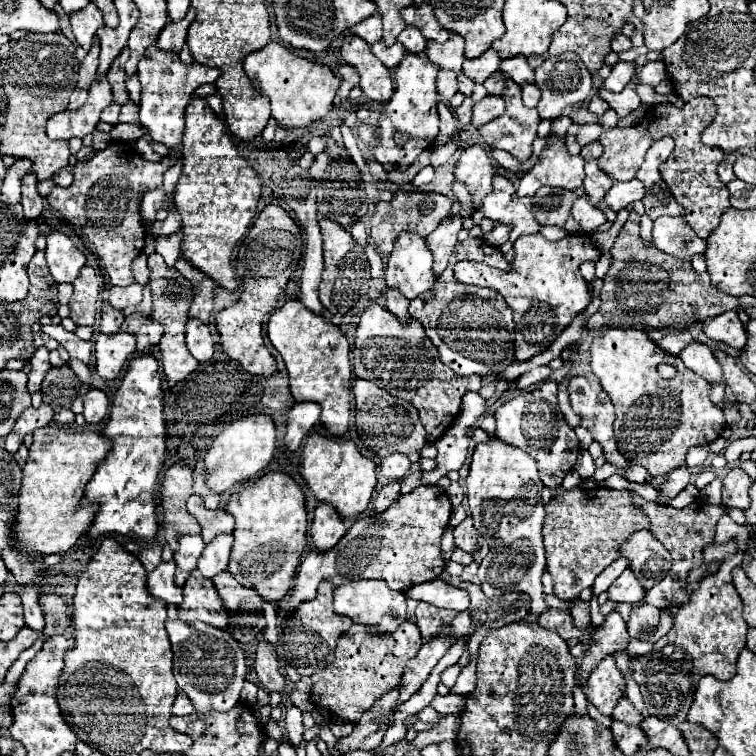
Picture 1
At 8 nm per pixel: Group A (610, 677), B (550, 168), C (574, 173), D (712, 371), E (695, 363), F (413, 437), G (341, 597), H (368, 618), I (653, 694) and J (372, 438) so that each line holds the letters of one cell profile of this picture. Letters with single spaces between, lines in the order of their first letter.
A
B C
D E
F J
G H
I

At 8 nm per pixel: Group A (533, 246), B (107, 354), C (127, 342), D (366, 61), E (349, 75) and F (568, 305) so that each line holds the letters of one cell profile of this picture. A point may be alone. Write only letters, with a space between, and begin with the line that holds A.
A F
B C
D
E

